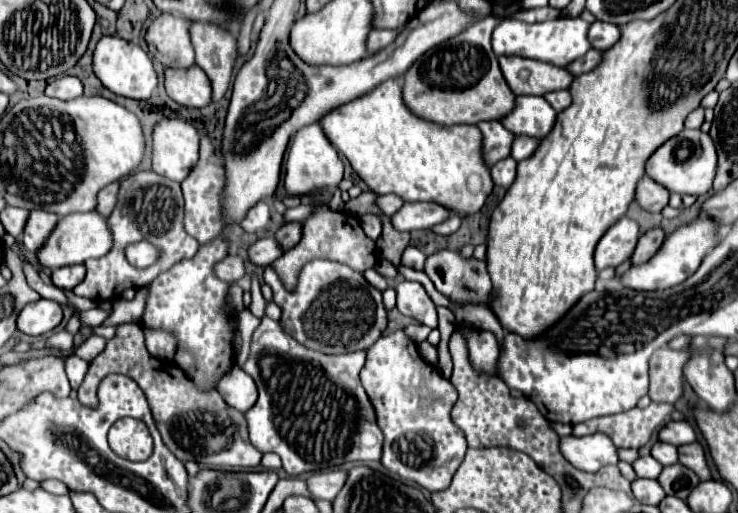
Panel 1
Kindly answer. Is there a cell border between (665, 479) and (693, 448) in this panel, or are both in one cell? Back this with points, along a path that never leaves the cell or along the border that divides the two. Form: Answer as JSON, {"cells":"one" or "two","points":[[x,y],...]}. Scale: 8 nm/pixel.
{"cells":"two","points":[[679,462],[682,465],[684,465],[684,467],[688,467],[688,469],[692,469],[692,471],[695,471],[696,475],[700,478],[701,482]]}

